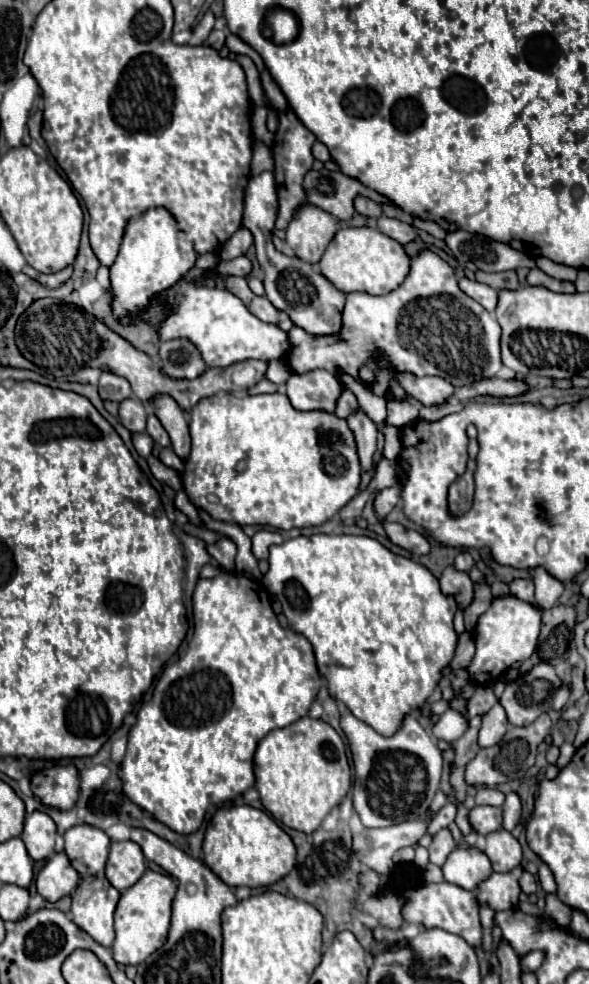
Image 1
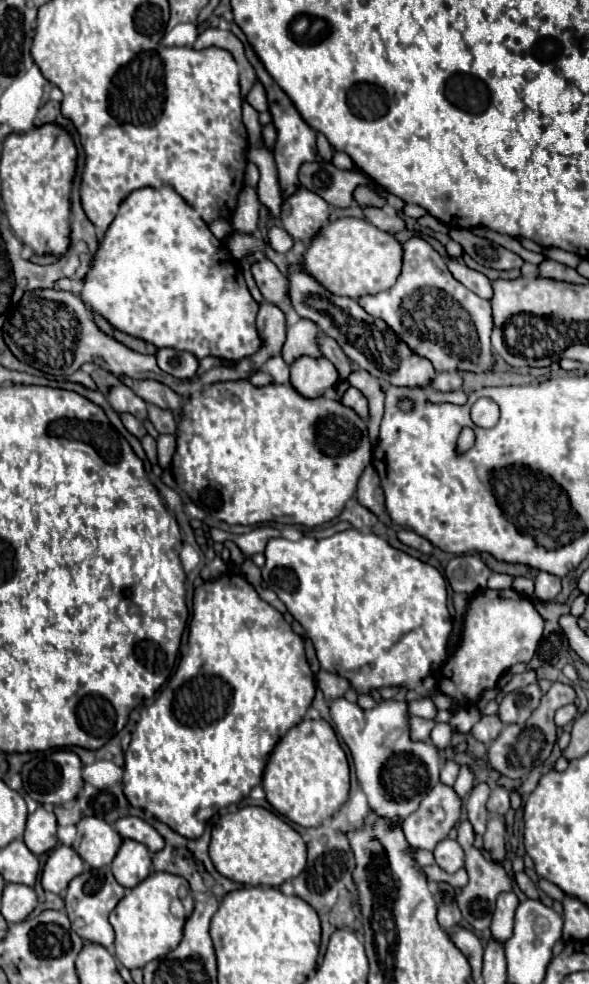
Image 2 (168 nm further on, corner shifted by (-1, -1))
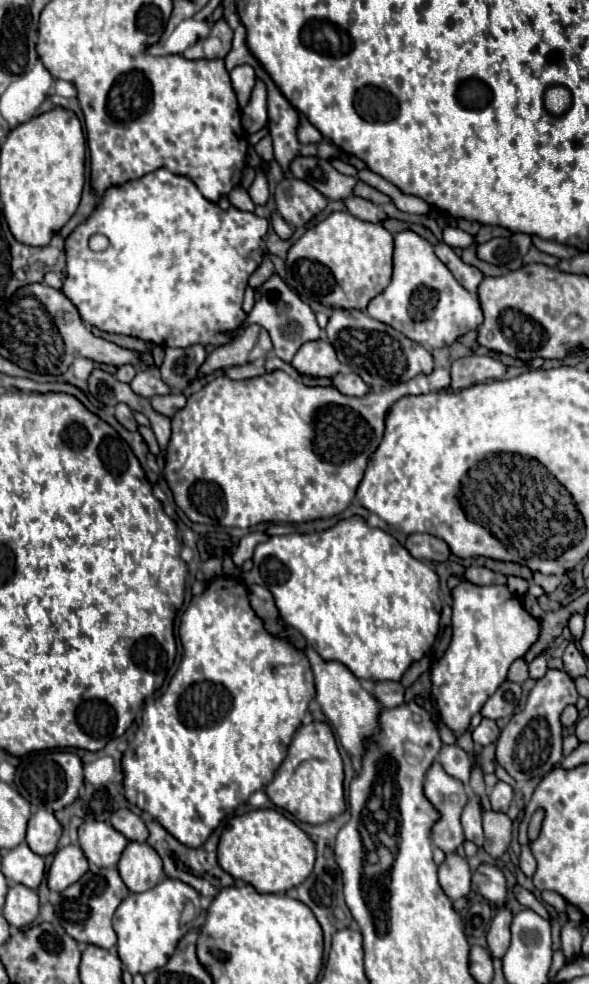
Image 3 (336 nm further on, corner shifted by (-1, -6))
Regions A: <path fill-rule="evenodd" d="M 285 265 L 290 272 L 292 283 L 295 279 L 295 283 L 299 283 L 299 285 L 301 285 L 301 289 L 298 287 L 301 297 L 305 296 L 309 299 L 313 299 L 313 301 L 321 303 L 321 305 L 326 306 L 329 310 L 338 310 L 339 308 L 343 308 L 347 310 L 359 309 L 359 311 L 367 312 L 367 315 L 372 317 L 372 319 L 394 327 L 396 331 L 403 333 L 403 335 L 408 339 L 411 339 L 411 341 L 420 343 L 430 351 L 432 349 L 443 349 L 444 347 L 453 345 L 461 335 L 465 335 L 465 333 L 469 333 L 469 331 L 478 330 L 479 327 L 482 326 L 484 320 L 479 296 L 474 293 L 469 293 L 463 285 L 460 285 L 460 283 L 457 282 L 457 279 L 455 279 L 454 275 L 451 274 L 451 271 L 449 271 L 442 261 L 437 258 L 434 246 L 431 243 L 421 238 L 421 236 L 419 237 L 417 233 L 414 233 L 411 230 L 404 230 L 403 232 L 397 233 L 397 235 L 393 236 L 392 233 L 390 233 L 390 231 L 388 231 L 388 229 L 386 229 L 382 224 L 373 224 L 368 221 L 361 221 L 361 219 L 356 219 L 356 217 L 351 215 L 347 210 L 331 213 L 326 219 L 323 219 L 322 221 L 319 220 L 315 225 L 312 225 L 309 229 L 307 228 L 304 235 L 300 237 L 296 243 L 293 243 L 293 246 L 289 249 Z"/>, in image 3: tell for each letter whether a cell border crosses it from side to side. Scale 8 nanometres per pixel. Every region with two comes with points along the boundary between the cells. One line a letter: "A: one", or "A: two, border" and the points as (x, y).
A: two, border (394, 236), (392, 275), (384, 289), (366, 305), (366, 311)

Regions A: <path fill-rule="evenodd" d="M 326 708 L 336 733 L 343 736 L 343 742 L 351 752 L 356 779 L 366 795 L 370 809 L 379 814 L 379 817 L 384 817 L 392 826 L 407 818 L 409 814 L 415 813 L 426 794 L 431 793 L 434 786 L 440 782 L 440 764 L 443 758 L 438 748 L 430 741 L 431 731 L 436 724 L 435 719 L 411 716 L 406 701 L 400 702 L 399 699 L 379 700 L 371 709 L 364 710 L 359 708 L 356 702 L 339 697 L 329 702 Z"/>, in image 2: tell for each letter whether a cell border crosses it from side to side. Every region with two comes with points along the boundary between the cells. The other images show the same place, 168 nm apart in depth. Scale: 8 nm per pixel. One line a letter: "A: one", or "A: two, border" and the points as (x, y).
A: two, border (409, 714), (409, 735), (415, 740), (429, 741)

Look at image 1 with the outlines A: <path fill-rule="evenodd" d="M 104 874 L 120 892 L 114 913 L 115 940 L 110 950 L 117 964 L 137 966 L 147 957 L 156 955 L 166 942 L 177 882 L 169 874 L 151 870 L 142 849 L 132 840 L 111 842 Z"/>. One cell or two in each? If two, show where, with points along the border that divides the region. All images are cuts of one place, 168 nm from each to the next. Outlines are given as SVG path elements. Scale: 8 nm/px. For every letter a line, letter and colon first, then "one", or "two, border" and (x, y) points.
A: two, border (148, 867), (130, 886), (120, 892)

